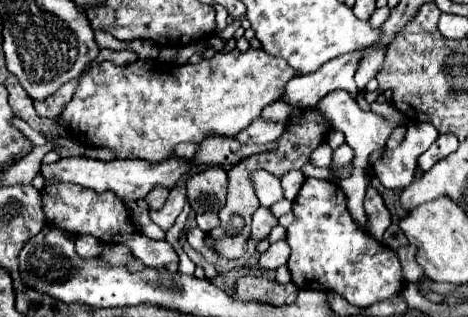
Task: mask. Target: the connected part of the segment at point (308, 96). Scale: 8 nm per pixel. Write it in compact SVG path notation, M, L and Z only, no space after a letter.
M364 51L344 53L342 57L334 57L326 61L318 71L308 75L298 75L292 81L288 81L288 89L282 97L282 101L298 107L298 109L310 109L316 107L318 101L336 89L346 89L354 97L356 83L354 73L360 65L360 59L364 57Z

